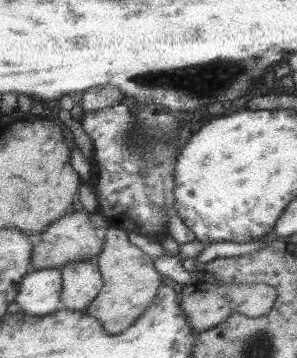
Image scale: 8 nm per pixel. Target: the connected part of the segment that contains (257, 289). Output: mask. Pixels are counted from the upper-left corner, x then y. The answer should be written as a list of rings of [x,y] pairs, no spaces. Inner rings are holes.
[[[197,281],[185,285],[180,294],[182,310],[189,315],[190,324],[195,333],[212,330],[228,320],[232,313],[241,313],[250,318],[266,316],[276,304],[279,294],[277,289],[266,283],[260,284],[215,284],[209,281]]]

